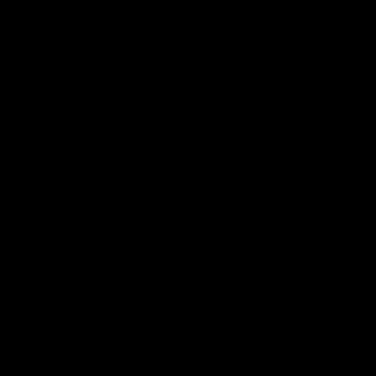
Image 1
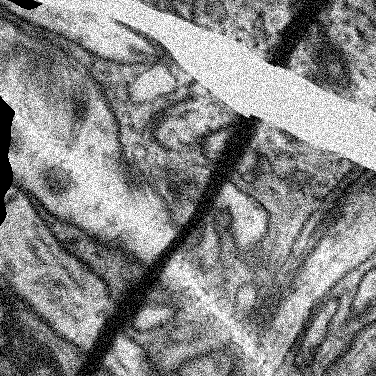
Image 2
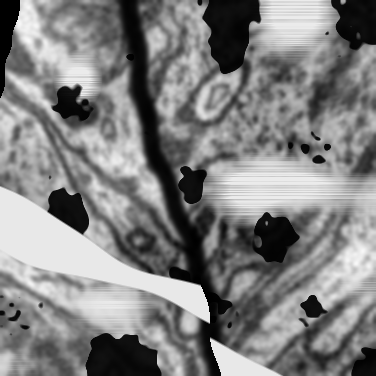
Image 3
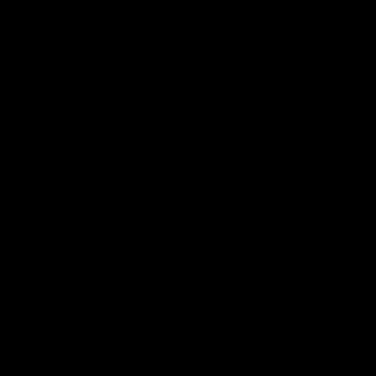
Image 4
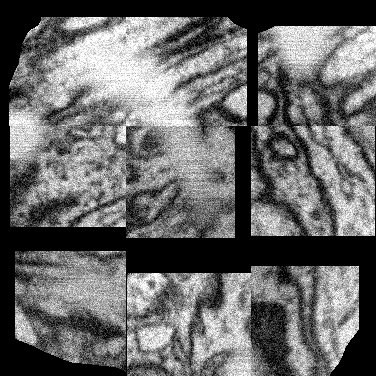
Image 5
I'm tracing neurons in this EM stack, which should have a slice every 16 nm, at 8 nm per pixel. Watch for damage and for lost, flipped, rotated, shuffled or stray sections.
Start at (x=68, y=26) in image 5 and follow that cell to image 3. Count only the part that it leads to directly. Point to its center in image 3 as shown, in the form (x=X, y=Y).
(x=327, y=342)

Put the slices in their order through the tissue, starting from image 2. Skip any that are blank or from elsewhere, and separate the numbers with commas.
2, 3, 5

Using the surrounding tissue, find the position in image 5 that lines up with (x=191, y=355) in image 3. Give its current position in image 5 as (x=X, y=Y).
(x=275, y=77)

